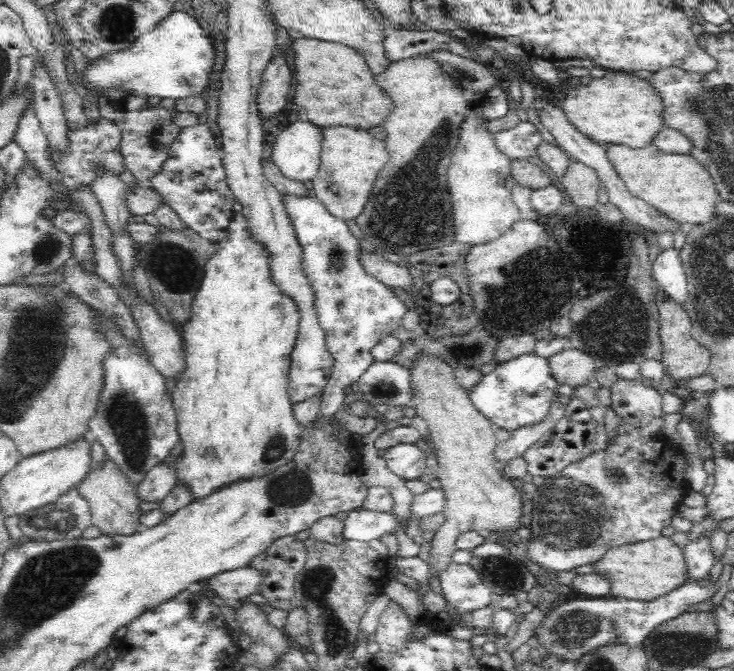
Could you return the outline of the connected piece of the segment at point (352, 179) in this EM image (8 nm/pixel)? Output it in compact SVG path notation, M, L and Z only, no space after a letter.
M322 125L317 130L320 142L319 173L312 184L315 197L326 210L340 220L356 218L364 208L377 174L388 160L384 144L368 130L357 129L350 125Z

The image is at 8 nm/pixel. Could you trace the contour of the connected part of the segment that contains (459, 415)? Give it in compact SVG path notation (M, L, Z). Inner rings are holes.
M420 349L411 362L407 380L409 405L414 408L415 416L420 416L427 422L431 442L434 443L437 453L437 467L440 471L439 481L444 494L444 524L435 532L430 554L428 554L428 578L438 578L442 572L448 570L452 556L456 551L456 540L460 534L468 531L491 531L508 528L518 528L520 514L522 514L522 501L520 494L501 475L500 467L491 459L491 454L498 441L495 431L486 418L473 407L468 400L467 389L459 385L453 377L453 368L444 357L434 351Z

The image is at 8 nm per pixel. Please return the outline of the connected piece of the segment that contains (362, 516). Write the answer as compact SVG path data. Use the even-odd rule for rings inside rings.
M363 507L348 512L341 524L343 539L360 542L379 539L394 528L391 513L373 512Z

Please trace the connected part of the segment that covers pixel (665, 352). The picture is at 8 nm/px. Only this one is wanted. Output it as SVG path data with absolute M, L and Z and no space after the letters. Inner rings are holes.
M659 289L656 292L656 306L658 311L658 338L660 361L668 376L676 382L690 380L707 374L710 355L709 351L700 346L691 335L691 320L684 308L676 306L666 294Z

